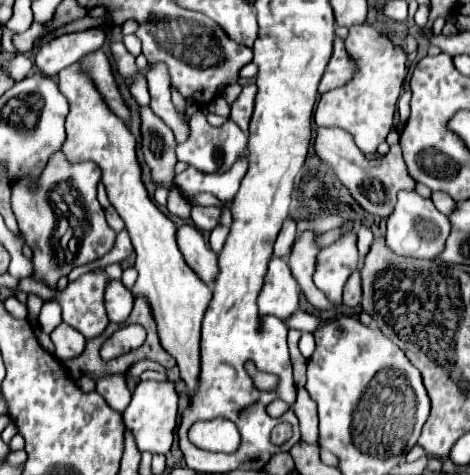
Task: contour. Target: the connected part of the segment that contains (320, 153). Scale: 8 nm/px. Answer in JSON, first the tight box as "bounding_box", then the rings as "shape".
{"bounding_box":[315,128,415,218],"shape":[[[317,128],[315,136],[315,156],[329,164],[343,186],[349,188],[351,196],[359,202],[359,206],[375,216],[387,218],[393,212],[395,206],[395,196],[401,190],[415,190],[415,180],[409,178],[405,170],[405,162],[401,156],[401,146],[395,144],[389,148],[389,152],[383,158],[365,158],[361,152],[355,150],[355,142],[349,138],[349,134],[341,128]]]}

